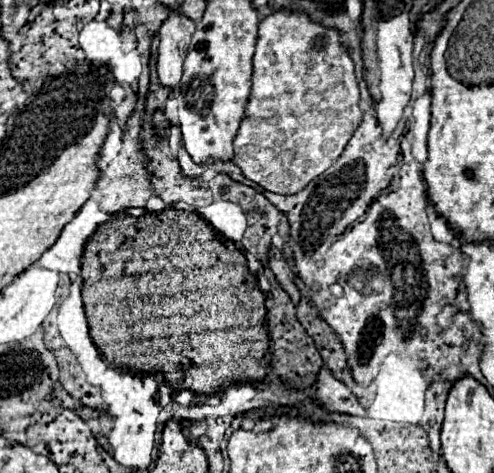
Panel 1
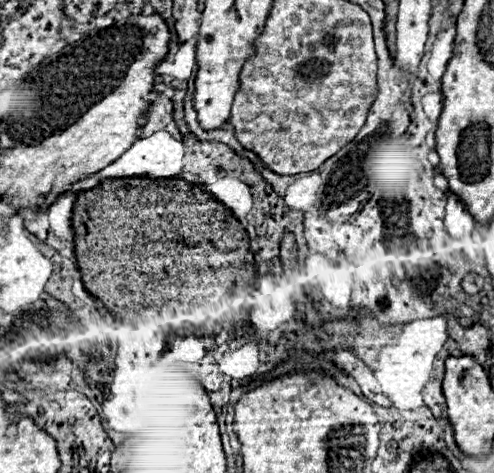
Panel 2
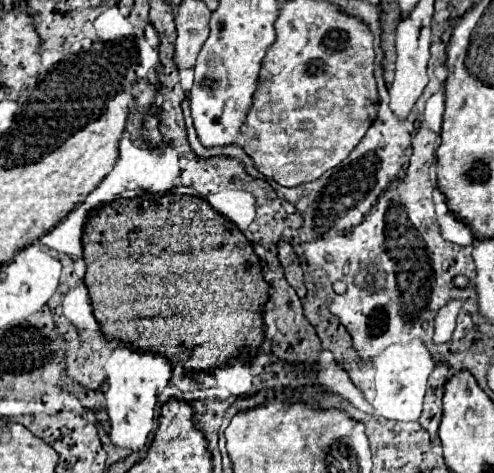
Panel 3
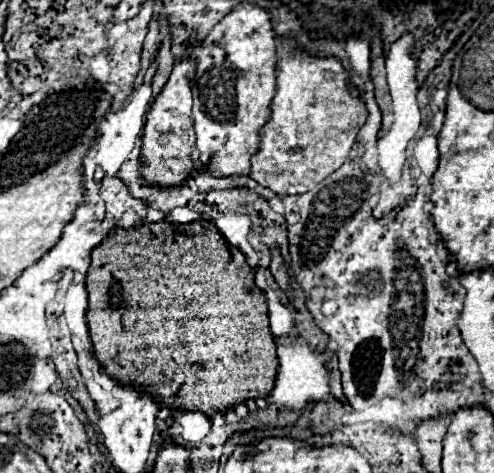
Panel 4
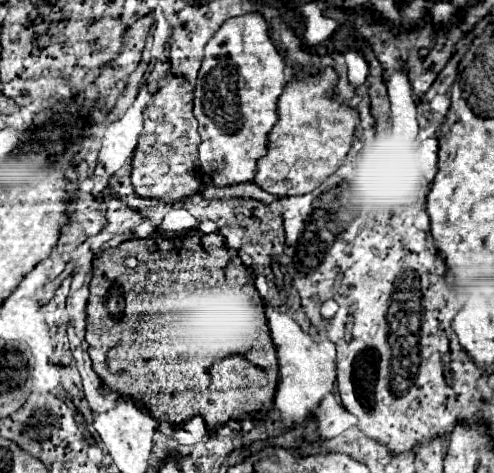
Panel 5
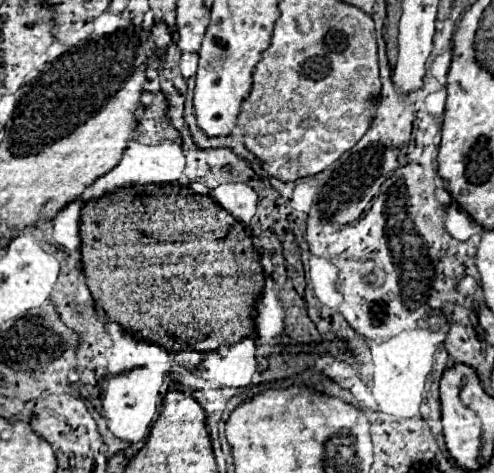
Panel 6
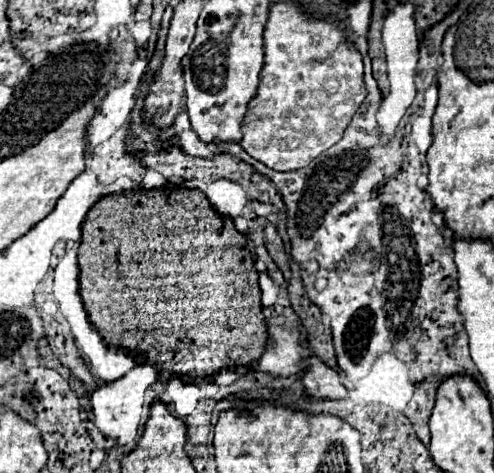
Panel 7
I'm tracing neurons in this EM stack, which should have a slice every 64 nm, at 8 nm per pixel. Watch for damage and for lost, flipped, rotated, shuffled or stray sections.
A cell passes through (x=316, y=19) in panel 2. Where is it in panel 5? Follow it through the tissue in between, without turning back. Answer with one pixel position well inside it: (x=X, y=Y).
(x=314, y=134)

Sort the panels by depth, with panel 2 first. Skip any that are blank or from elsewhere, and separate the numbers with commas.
2, 6, 3, 1, 7, 4, 5

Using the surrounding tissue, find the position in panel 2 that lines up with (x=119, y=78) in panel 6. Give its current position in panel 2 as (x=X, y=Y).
(x=114, y=79)

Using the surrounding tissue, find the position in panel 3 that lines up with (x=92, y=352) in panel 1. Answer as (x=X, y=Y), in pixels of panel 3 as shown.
(x=94, y=340)

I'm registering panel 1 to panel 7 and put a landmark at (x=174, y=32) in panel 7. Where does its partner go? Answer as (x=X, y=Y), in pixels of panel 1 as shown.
(x=164, y=65)

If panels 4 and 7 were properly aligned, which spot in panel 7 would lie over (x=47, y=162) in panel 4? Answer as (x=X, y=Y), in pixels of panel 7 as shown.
(x=40, y=136)

